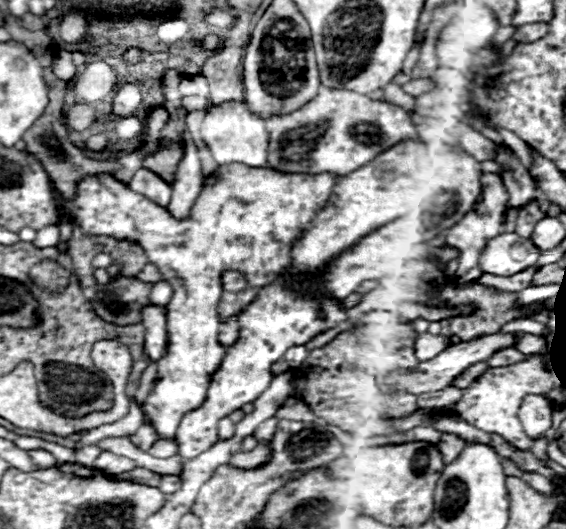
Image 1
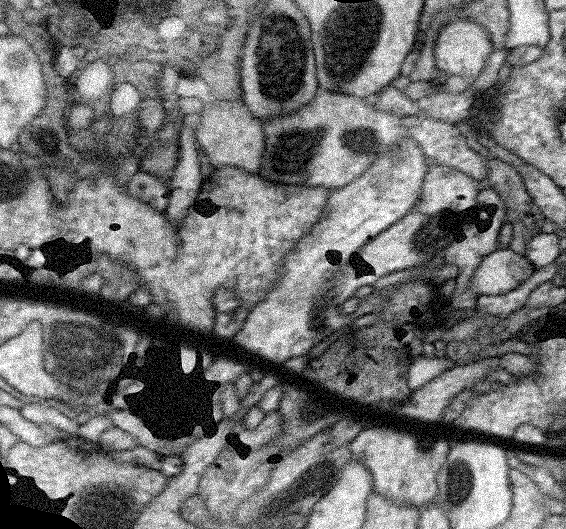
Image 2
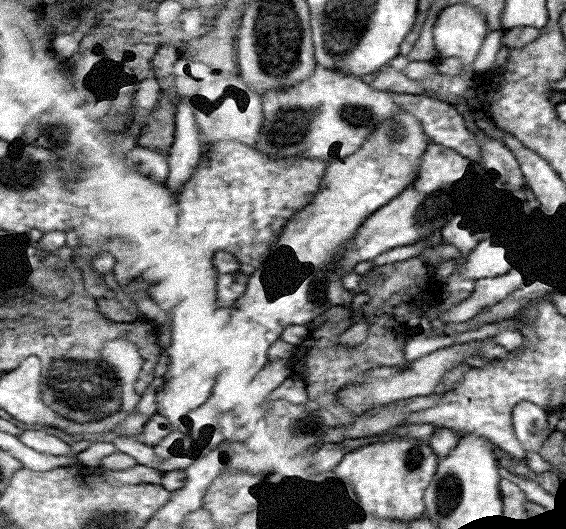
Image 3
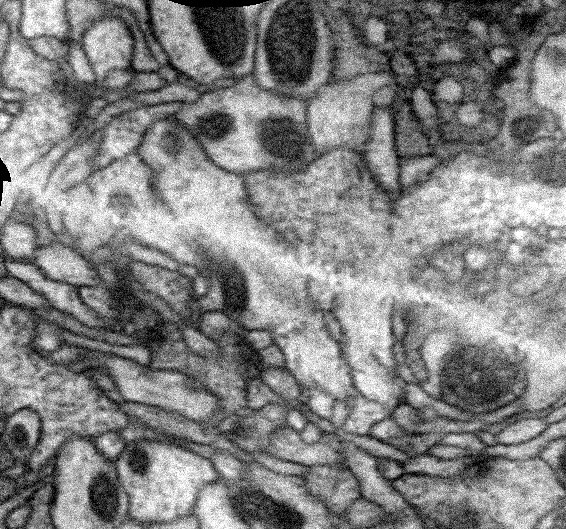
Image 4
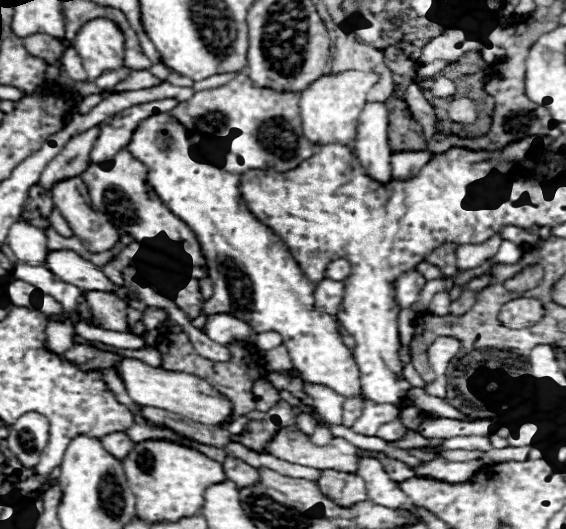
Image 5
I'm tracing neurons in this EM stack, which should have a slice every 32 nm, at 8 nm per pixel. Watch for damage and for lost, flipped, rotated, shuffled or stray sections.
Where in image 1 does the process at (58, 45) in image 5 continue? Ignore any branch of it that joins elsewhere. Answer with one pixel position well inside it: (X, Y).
(532, 32)

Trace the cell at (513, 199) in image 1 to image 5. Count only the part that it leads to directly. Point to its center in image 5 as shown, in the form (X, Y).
(72, 161)

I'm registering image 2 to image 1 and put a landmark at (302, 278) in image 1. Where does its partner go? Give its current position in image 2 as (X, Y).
(298, 290)

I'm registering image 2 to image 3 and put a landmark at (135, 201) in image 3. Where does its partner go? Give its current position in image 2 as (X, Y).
(138, 228)

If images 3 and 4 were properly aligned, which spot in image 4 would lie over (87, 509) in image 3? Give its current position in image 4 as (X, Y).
(475, 499)

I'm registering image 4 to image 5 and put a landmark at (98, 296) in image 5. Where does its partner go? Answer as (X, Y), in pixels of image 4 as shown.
(90, 294)

